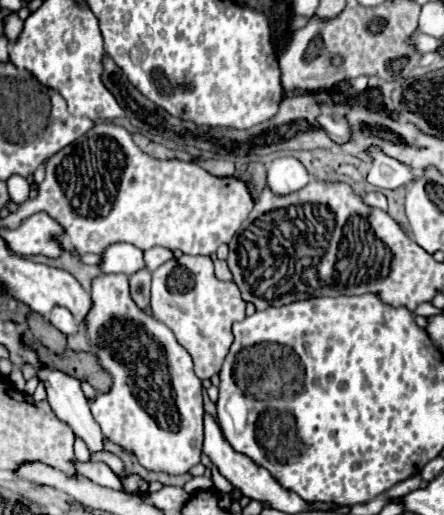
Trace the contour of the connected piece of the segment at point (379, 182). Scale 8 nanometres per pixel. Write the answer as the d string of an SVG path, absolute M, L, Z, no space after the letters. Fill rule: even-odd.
M368 148L368 154L372 158L372 166L368 170L368 184L382 188L382 190L396 190L400 186L408 186L412 180L416 180L416 172L398 162L392 160L390 156L384 156L384 152L380 152L380 148Z

